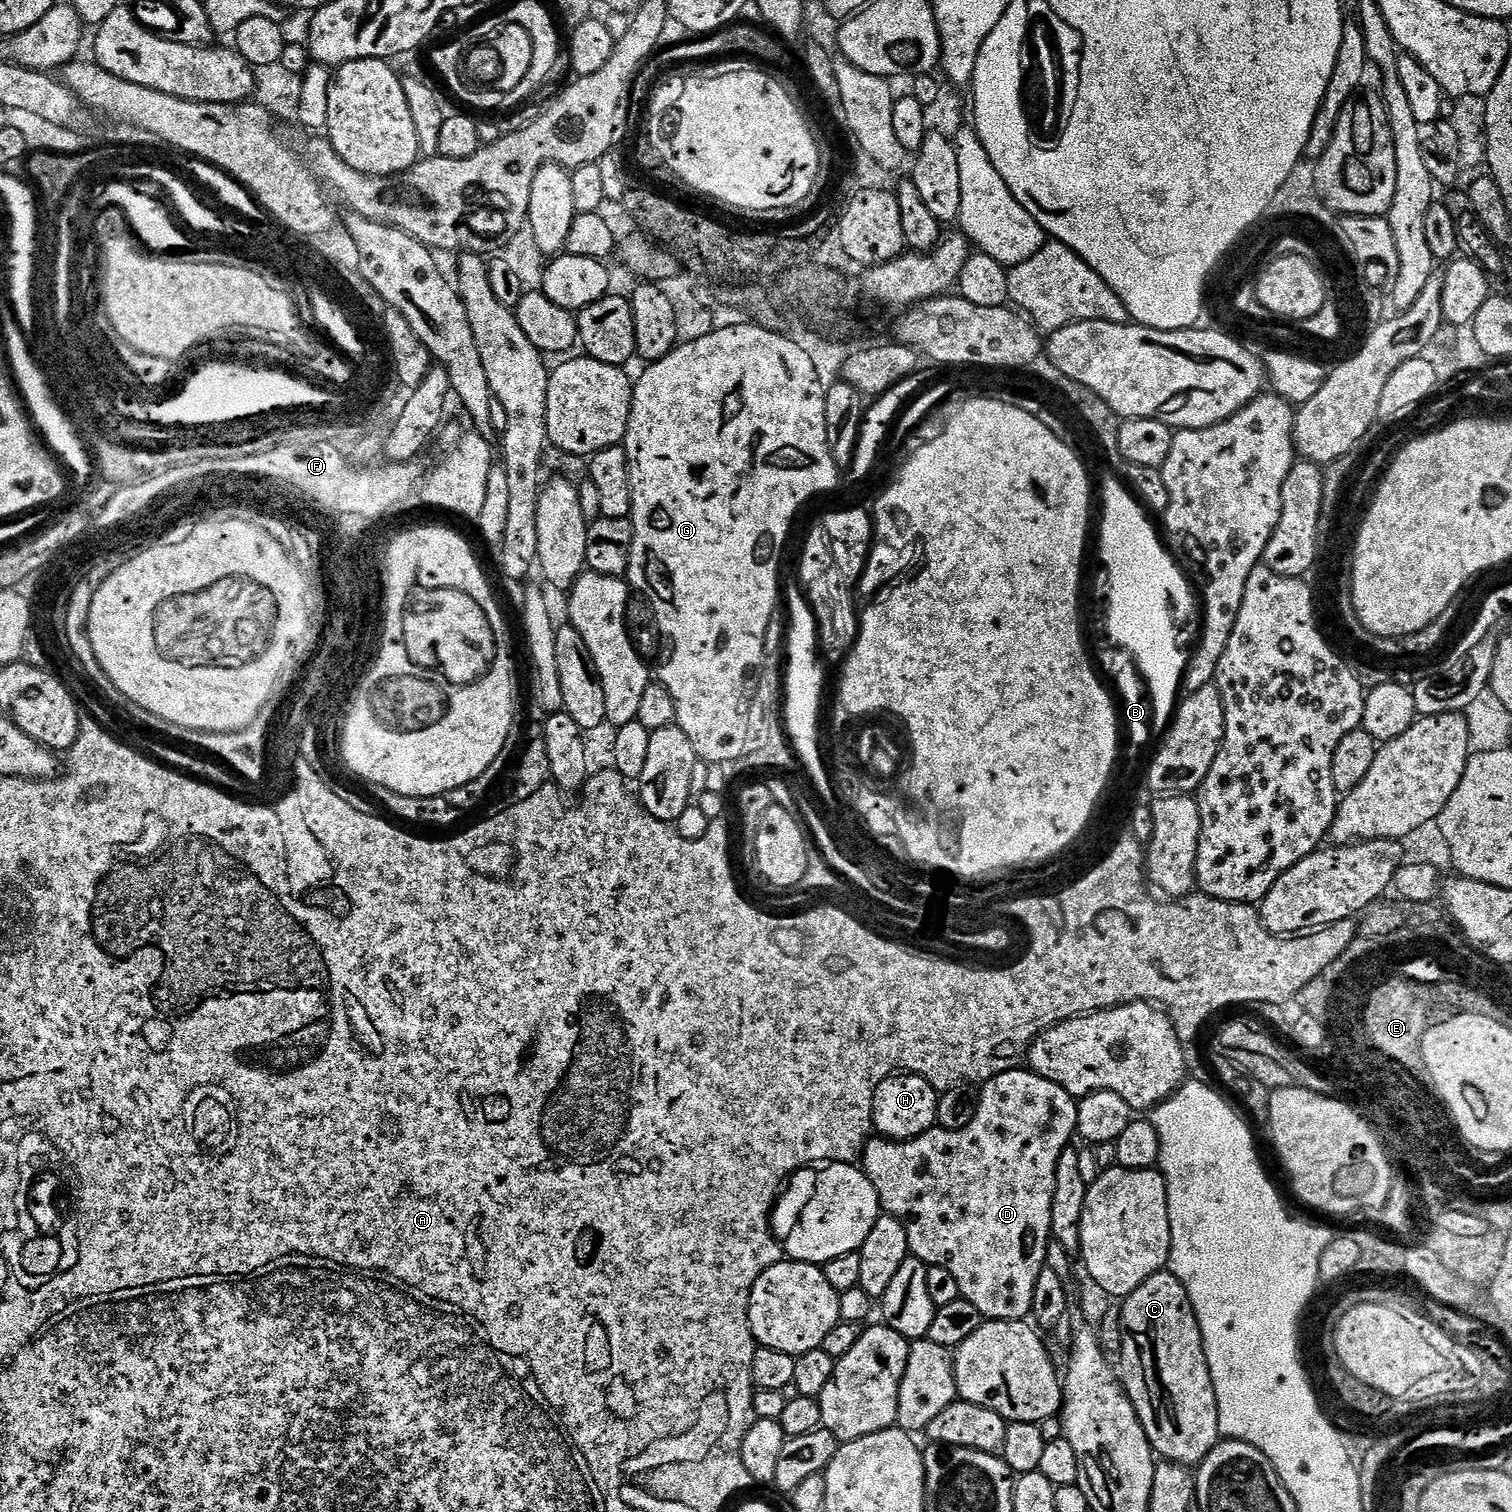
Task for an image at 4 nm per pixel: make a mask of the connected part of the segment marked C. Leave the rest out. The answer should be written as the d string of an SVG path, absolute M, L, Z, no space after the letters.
M1170 1270L1146 1278L1138 1290L1123 1297L1121 1310L1122 1350L1118 1368L1122 1373L1124 1391L1140 1419L1152 1451L1161 1461L1185 1466L1199 1466L1222 1437L1218 1426L1218 1398L1206 1362L1202 1330L1194 1314L1194 1306L1186 1294L1186 1286Z

